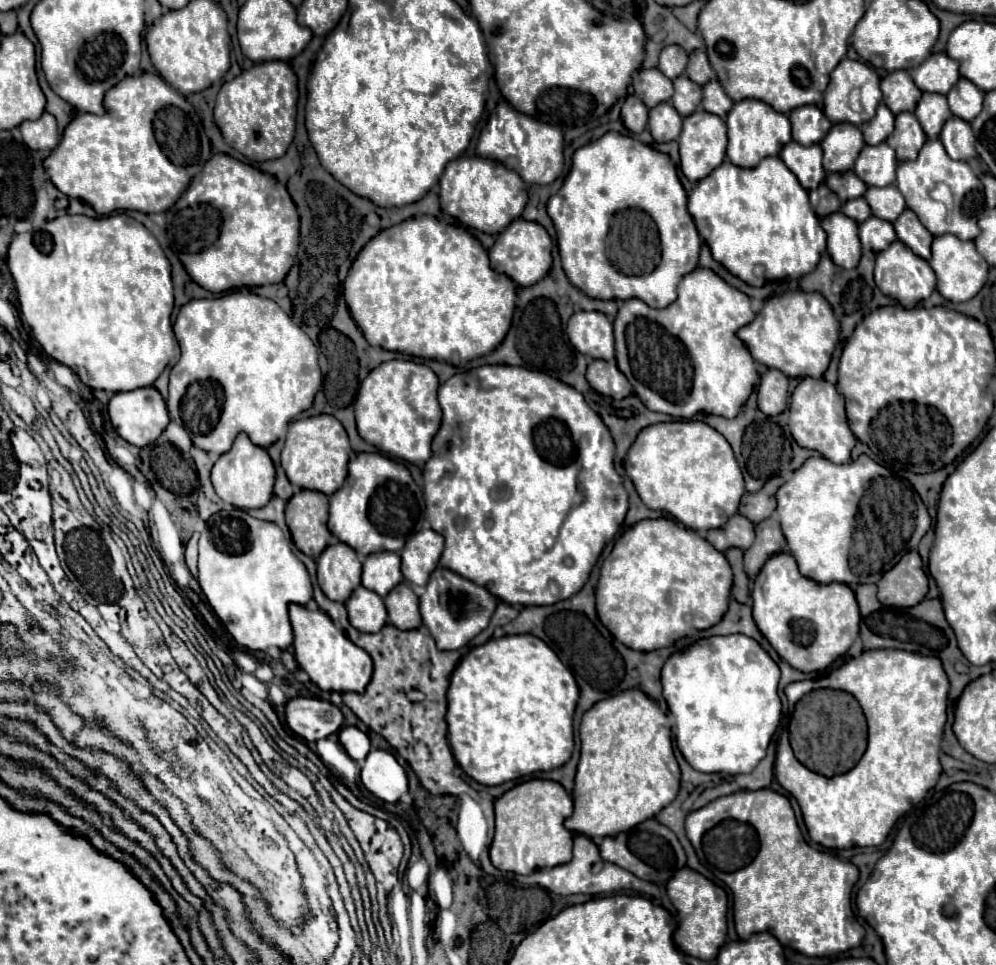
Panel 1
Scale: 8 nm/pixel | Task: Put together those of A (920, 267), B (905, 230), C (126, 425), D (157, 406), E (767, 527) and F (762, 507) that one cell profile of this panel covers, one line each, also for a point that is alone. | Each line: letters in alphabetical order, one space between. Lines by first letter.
A
B
C D
E
F

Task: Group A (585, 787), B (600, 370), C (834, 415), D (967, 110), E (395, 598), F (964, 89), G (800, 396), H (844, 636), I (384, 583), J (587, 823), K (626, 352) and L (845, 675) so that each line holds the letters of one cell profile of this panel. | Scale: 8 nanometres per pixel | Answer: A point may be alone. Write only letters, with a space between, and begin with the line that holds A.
A J
B
C G
D F
E
H
I
K
L

